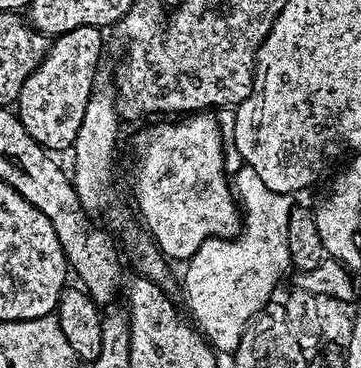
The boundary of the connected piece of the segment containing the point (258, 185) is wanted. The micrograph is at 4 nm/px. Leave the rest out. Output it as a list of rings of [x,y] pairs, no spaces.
[[[233,144],[225,147],[226,169],[233,172],[232,174],[232,189],[240,203],[241,209],[244,211],[245,218],[242,223],[241,230],[235,238],[206,238],[204,244],[200,244],[200,248],[188,260],[200,260],[206,254],[210,254],[216,248],[226,248],[230,244],[236,244],[238,250],[248,248],[250,252],[258,252],[260,256],[266,258],[266,262],[258,262],[258,278],[242,278],[242,294],[184,294],[185,301],[190,305],[189,317],[192,319],[193,325],[207,339],[212,340],[215,347],[227,346],[233,348],[240,344],[240,340],[244,336],[247,326],[263,313],[266,301],[270,298],[270,293],[274,290],[274,285],[278,282],[278,274],[282,274],[285,270],[291,269],[290,253],[288,252],[288,224],[286,219],[289,218],[292,209],[291,195],[281,194],[280,192],[272,192],[272,188],[268,188],[268,184],[264,184],[264,180],[260,180],[260,175],[243,163],[240,152]]]

